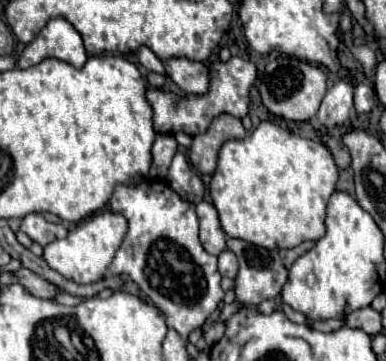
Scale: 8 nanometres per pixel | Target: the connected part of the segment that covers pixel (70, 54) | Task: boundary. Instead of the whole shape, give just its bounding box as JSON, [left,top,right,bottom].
[17,19,87,69]

